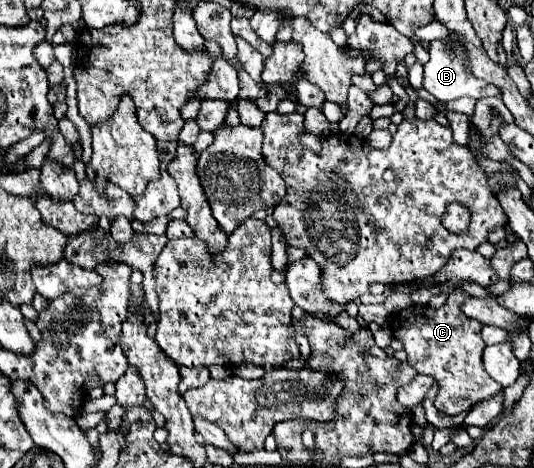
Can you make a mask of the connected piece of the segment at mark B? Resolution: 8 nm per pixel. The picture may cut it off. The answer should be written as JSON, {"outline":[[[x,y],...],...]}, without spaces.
{"outline":[[[451,37],[455,43],[455,55],[449,55],[439,41],[431,41],[429,55],[431,59],[425,65],[425,77],[423,77],[423,87],[437,99],[437,101],[455,101],[459,97],[473,97],[473,99],[483,99],[491,95],[499,95],[499,89],[495,85],[485,83],[483,79],[477,79],[469,73],[469,67],[463,63],[463,49],[459,37]]]}

